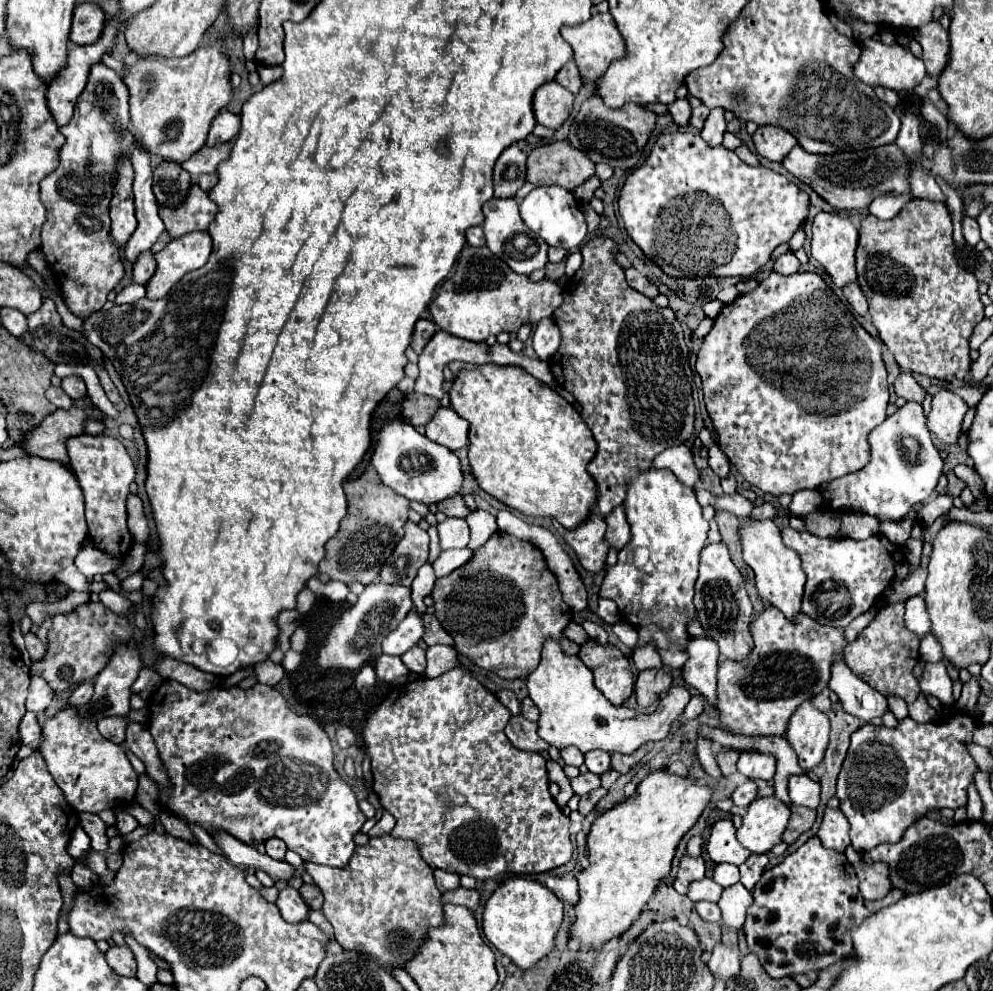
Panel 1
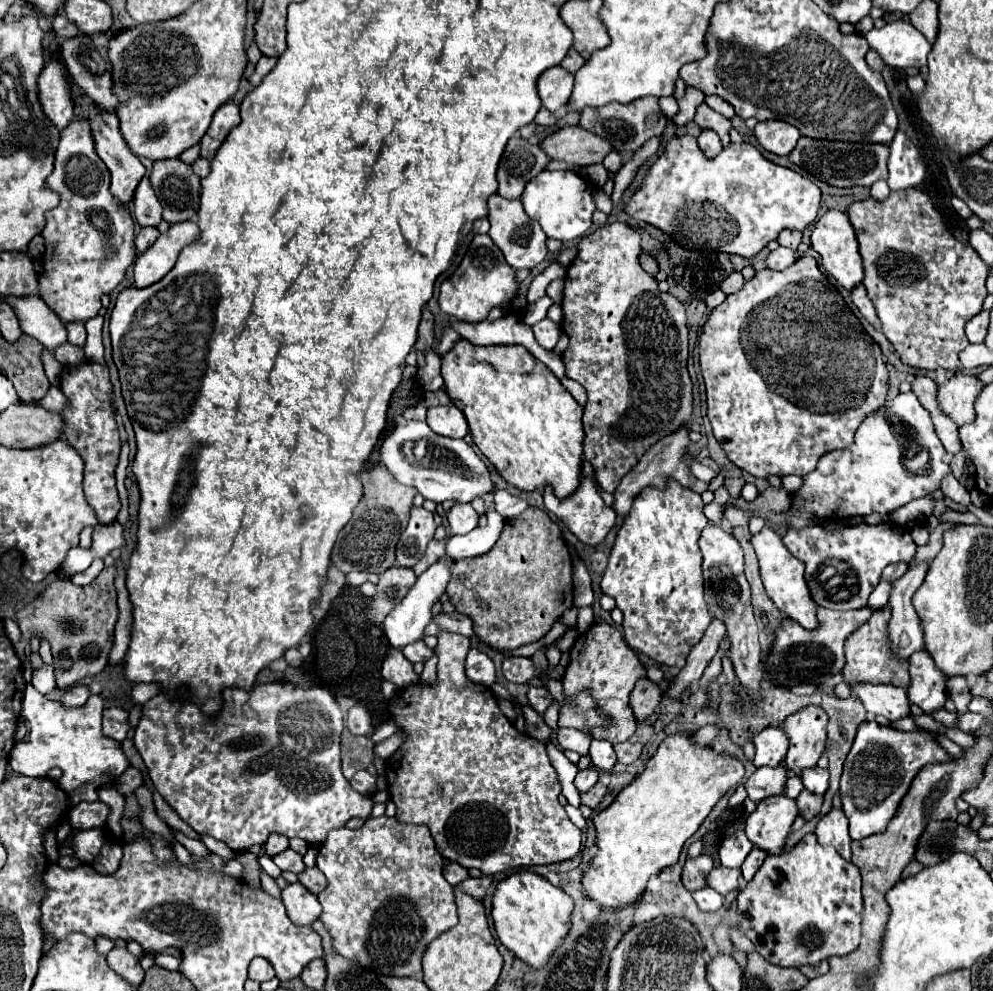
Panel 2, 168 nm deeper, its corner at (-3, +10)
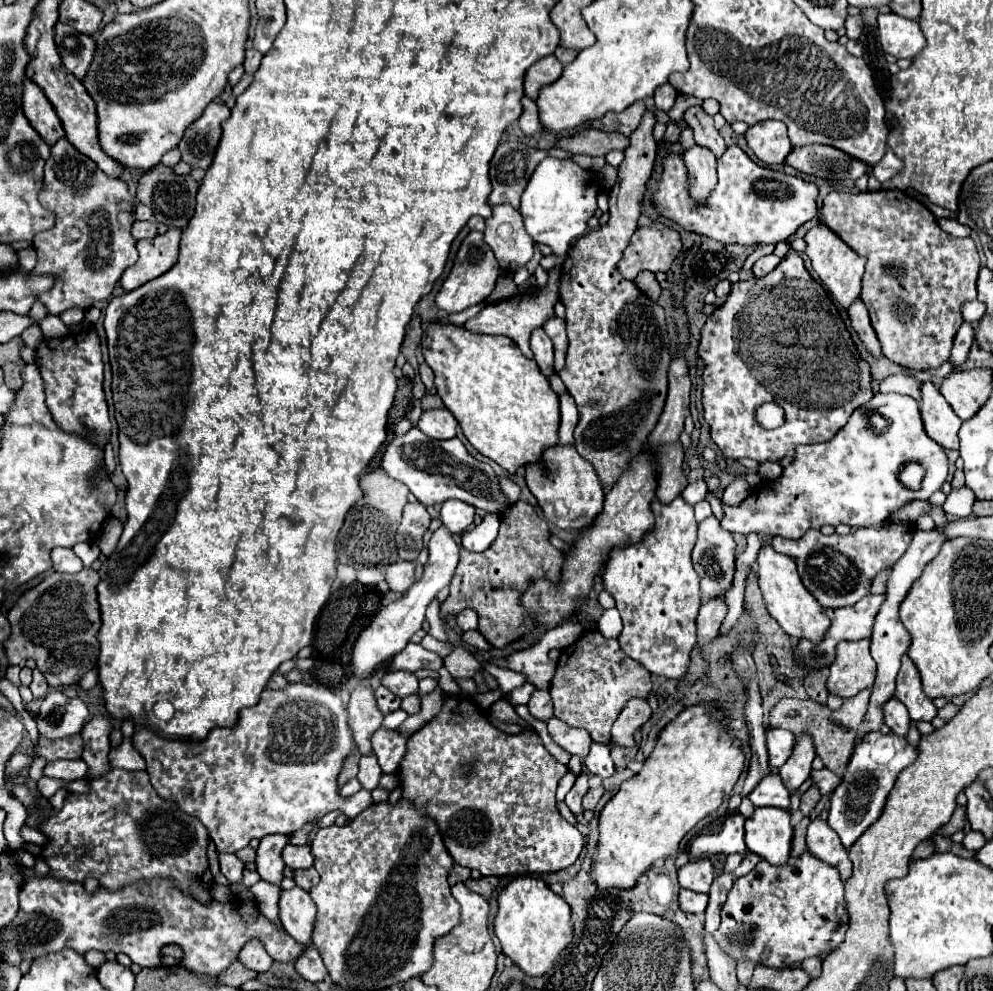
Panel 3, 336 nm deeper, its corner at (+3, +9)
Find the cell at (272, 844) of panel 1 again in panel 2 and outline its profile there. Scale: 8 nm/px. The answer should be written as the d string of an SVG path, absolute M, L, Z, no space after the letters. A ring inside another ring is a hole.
M273 833L273 835L269 835L269 839L267 839L267 843L265 843L265 853L267 853L269 857L273 857L273 855L285 851L287 847L289 847L289 839L287 839L285 835Z

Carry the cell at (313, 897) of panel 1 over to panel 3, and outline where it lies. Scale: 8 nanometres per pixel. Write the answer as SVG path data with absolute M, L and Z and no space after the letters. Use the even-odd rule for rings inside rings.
M315 868L297 870L297 872L293 874L293 880L295 880L295 884L297 884L299 888L303 888L303 890L311 890L311 888L319 882L319 874L317 874Z

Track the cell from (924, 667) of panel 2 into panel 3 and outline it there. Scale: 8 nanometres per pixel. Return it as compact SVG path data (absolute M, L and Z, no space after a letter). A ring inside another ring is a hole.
M907 654L901 658L901 670L897 674L895 696L907 706L909 716L915 722L917 720L931 722L937 716L937 708L935 708L933 700L927 698L923 688L921 688L919 670L917 670L917 666L913 664L913 660Z

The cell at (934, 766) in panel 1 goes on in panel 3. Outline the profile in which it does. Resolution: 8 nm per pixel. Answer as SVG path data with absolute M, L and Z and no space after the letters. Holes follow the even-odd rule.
M869 732L855 744L855 750L843 774L843 782L831 794L831 810L827 818L829 826L839 834L845 848L851 848L851 844L879 820L899 772L911 766L917 756L919 746L911 746L905 736L895 736L893 732Z

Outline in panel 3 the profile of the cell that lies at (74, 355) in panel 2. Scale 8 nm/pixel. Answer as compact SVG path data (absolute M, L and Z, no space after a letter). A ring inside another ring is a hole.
M51 314L49 318L41 322L41 330L43 330L45 340L53 340L53 338L61 338L69 334L69 328L59 320L59 316L51 316Z

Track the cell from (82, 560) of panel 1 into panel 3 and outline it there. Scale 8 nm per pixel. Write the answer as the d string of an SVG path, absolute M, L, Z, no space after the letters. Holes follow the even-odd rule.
M53 548L51 562L53 562L53 570L55 572L77 574L77 572L83 570L83 562L73 554L71 548Z

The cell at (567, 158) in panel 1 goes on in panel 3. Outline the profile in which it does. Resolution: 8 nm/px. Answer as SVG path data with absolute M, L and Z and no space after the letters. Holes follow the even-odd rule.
M585 128L575 136L567 136L557 140L557 148L567 150L569 154L587 154L587 156L605 156L611 150L625 150L629 146L629 140L617 132L607 134L601 130Z

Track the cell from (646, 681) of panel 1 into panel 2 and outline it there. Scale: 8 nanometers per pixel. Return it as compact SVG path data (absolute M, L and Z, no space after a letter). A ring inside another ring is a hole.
M641 679L635 689L631 691L631 709L637 721L647 719L649 715L655 713L655 709L659 707L661 701L661 689L659 685L655 685L651 679Z

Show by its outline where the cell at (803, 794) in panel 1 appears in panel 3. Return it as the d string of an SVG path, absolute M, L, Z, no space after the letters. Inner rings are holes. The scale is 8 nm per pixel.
M821 768L821 770L813 770L813 772L811 772L811 780L813 780L813 784L821 790L821 794L829 794L829 792L833 792L833 790L839 786L841 776L833 774L833 772L827 770L827 768Z

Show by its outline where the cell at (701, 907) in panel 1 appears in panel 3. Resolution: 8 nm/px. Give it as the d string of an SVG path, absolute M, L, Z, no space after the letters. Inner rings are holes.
M679 890L679 904L683 912L693 912L693 914L701 914L705 912L707 904L707 894L699 894L699 892L691 892L691 890Z

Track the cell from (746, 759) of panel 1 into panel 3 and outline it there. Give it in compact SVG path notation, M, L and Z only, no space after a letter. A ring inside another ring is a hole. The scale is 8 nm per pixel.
M767 730L767 750L769 750L769 766L779 768L785 764L785 760L791 754L791 748L795 744L795 734L789 730Z

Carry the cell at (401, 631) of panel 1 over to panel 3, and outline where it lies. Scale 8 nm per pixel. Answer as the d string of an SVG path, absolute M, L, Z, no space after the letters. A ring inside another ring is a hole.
M443 526L439 530L433 532L433 538L429 540L429 560L425 564L425 572L421 576L421 580L417 580L399 600L391 602L389 606L381 608L373 622L369 624L369 628L365 628L353 648L353 656L351 656L351 664L353 664L353 674L359 678L365 678L369 674L373 674L373 670L379 664L389 662L395 654L399 654L411 640L411 636L421 630L421 624L425 620L425 610L431 604L433 598L437 598L439 590L449 586L453 572L457 568L459 562L459 546L453 542L449 530L445 530Z

